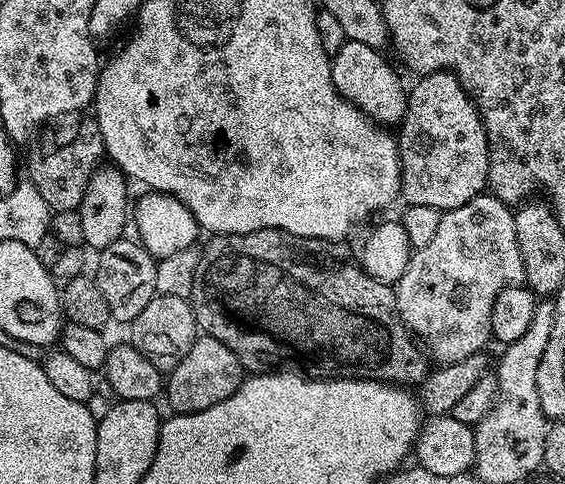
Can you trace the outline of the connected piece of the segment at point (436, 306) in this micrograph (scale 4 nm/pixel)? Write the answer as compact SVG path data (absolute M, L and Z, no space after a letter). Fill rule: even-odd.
M491 192L477 194L467 200L467 204L444 211L439 220L439 232L435 232L425 247L412 251L406 271L395 283L397 307L405 327L413 331L438 363L463 362L467 356L482 353L493 338L491 308L499 292L524 283L523 256L519 252L519 240L515 240L513 216L514 211Z

